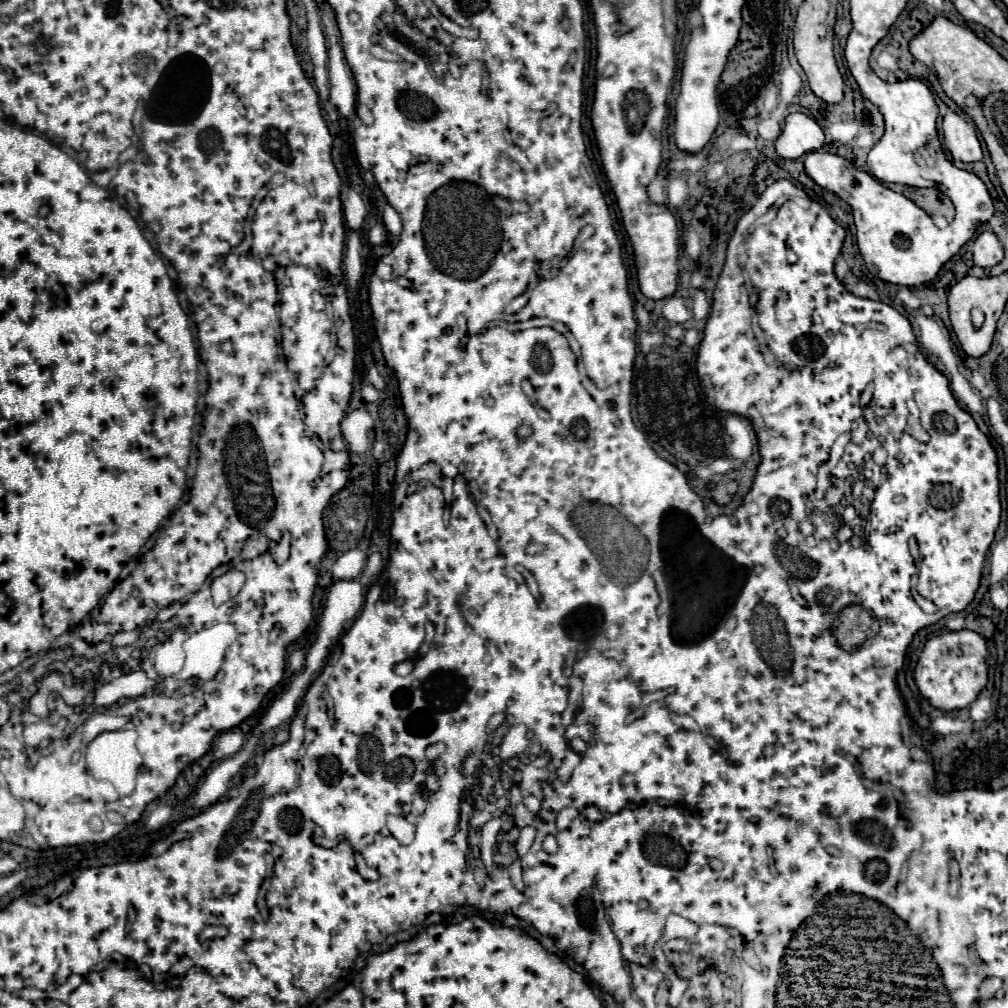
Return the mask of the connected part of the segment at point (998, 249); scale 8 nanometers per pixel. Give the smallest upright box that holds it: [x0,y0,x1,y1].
[972,231,1004,269]

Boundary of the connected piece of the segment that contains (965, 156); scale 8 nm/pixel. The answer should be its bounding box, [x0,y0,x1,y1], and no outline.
[942,111,982,163]

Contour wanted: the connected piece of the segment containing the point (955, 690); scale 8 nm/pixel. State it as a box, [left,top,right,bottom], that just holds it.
[914,631,988,711]

